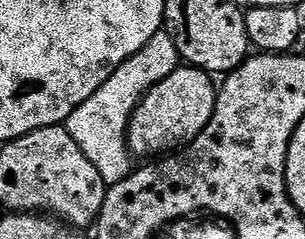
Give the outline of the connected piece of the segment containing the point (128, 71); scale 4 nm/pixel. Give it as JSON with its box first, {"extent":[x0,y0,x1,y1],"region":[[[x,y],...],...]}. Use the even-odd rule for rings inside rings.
{"extent":[65,34,180,187],"region":[[[155,34],[153,40],[149,40],[149,44],[141,48],[141,52],[129,56],[125,64],[112,70],[109,80],[105,80],[105,84],[101,84],[101,88],[97,88],[97,92],[93,92],[93,96],[85,100],[85,104],[78,106],[67,117],[65,125],[69,136],[73,136],[77,148],[85,152],[89,164],[93,164],[97,172],[101,172],[101,180],[107,183],[108,187],[125,180],[133,169],[133,155],[127,149],[127,125],[130,124],[139,101],[156,84],[165,80],[165,76],[179,69],[180,65],[179,49],[170,34]]]}

